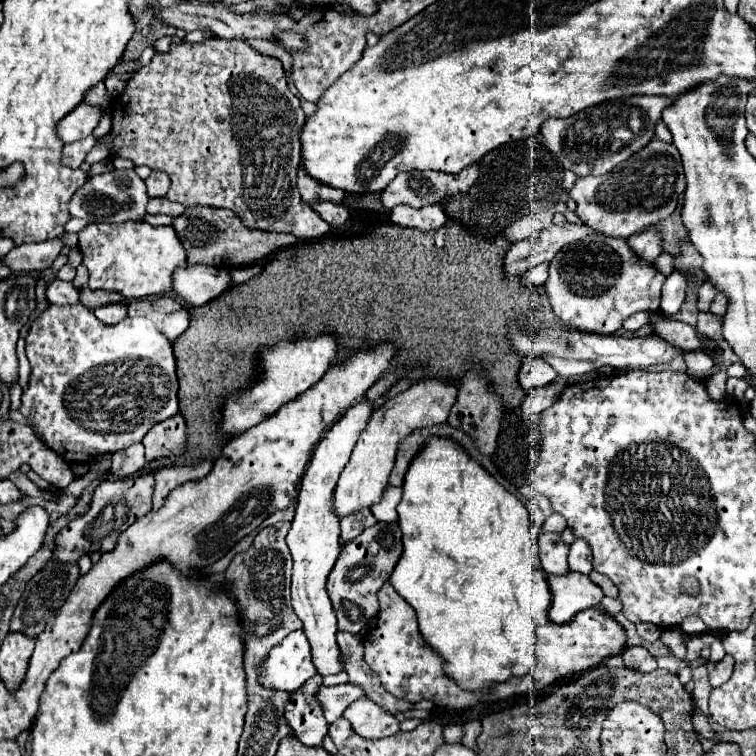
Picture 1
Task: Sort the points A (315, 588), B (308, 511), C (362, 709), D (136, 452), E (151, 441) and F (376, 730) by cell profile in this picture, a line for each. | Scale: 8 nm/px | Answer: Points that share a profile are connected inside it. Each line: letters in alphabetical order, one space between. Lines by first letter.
A B
C F
D
E

